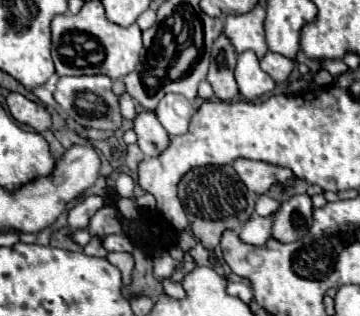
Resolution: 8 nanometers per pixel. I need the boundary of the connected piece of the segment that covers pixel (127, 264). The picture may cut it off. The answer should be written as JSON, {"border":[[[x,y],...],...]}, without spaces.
{"border":[[[123,252],[123,254],[109,254],[107,260],[121,270],[123,282],[129,284],[129,280],[131,280],[131,270],[133,270],[133,254],[127,254],[127,252]]]}

